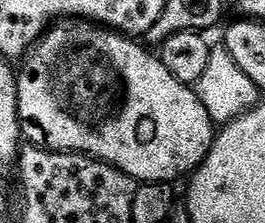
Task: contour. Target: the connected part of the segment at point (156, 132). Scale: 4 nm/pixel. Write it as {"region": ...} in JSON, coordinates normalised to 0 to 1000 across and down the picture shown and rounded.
{"region":[[[223,99],[181,126],[83,274],[87,309],[64,323],[91,632],[185,682],[347,700],[392,735],[426,735],[513,816],[664,816],[732,776],[796,686],[815,561],[755,457],[747,408],[653,350],[596,247],[551,224],[570,229],[521,175],[340,99]]]}

